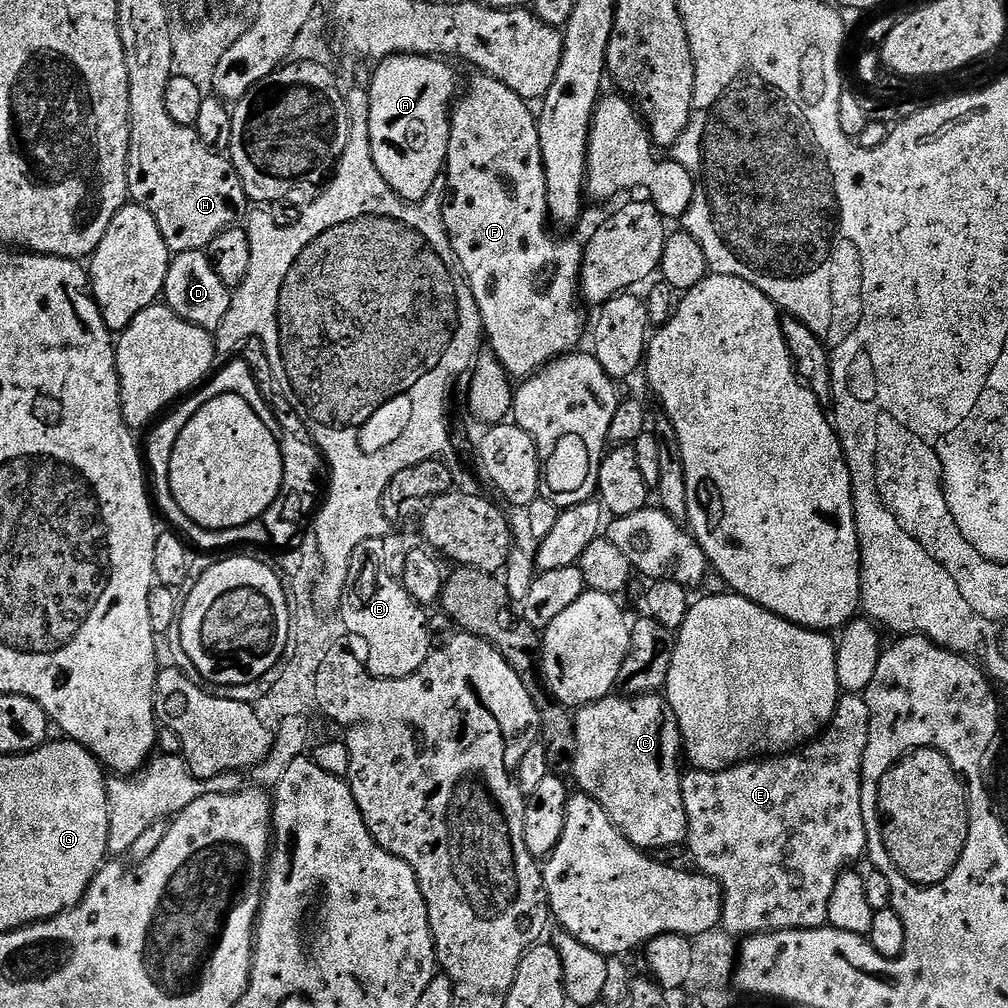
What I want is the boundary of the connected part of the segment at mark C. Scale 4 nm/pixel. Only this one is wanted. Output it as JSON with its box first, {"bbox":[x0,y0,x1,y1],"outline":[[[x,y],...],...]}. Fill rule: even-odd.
{"bbox":[571,694,688,850],"outline":[[[613,694],[604,697],[596,704],[586,704],[575,713],[574,723],[576,725],[576,753],[572,759],[571,775],[576,776],[576,784],[583,795],[594,798],[606,810],[610,822],[614,822],[617,830],[624,835],[634,847],[641,850],[653,850],[652,848],[672,848],[675,844],[683,845],[688,838],[688,819],[686,818],[686,806],[682,802],[682,786],[680,778],[682,767],[682,741],[680,739],[680,727],[676,721],[676,715],[672,707],[668,705],[663,695],[653,694],[650,696],[625,696]]]}

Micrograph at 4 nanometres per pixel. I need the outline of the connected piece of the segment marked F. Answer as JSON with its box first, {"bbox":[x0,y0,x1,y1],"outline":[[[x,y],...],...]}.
{"bbox":[442,74,585,378],"outline":[[[476,74],[468,93],[461,95],[453,103],[450,109],[452,125],[450,126],[450,142],[448,143],[448,163],[446,165],[446,180],[448,176],[448,205],[442,208],[444,217],[444,229],[448,232],[448,241],[456,255],[456,263],[460,265],[460,271],[468,279],[470,290],[476,299],[476,305],[482,318],[486,344],[493,355],[496,356],[501,366],[505,368],[512,378],[527,378],[534,375],[540,368],[545,368],[552,360],[568,353],[577,351],[581,347],[580,335],[585,335],[584,316],[580,313],[581,305],[578,303],[578,283],[580,281],[580,263],[584,257],[584,249],[581,241],[559,240],[548,233],[550,229],[550,217],[548,215],[548,195],[546,194],[546,178],[542,166],[542,148],[538,142],[538,126],[536,125],[537,113],[530,109],[529,101],[523,100],[510,86],[498,82],[493,76]]]}

